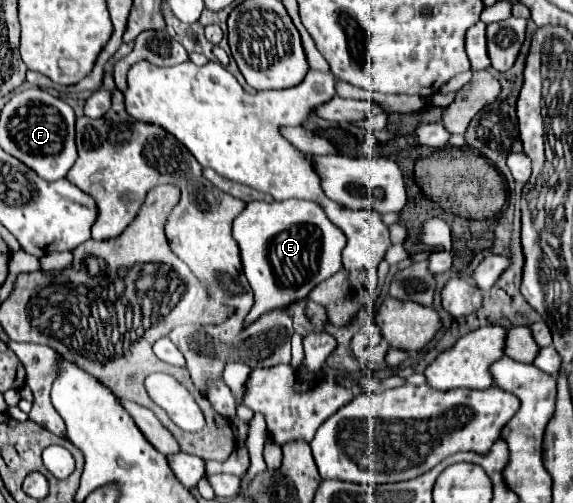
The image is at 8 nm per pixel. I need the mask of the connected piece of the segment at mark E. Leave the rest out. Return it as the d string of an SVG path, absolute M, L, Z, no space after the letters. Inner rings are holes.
M282 200L282 202L250 202L244 212L234 220L234 240L240 246L240 256L242 256L242 266L244 266L244 274L254 290L254 308L250 310L250 314L244 318L244 326L252 324L260 314L272 310L272 308L280 308L280 306L288 306L290 302L302 300L308 296L308 292L320 284L322 280L330 278L334 272L338 272L342 268L342 248L346 244L346 238L342 234L342 230L338 230L338 226L334 226L326 212L310 202L310 200Z

